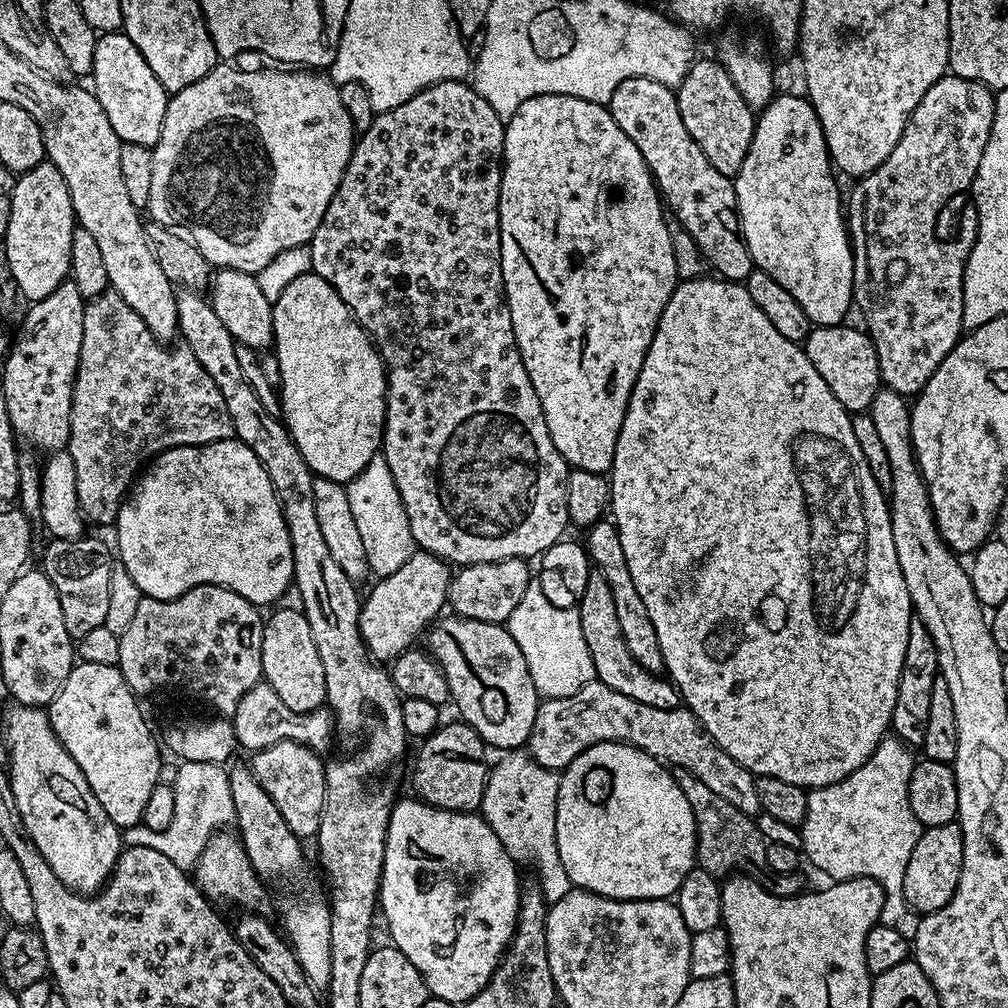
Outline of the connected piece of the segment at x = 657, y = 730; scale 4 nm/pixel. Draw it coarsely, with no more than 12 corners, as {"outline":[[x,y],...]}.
{"outline":[[597,679],[537,707],[526,751],[562,770],[602,742],[690,770],[755,817],[756,776],[683,706]]}

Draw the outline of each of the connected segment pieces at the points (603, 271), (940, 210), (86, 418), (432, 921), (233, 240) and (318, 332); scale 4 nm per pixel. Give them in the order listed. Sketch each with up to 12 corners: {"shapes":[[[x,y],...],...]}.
{"shapes":[[[605,105],[504,129],[500,253],[558,454],[612,471],[678,283]],[[945,74],[846,200],[892,392],[960,340],[993,89]],[[87,301],[70,438],[85,521],[146,462],[235,437],[199,362]],[[397,799],[378,908],[464,1006],[516,933],[522,879],[483,815]],[[220,62],[167,104],[151,221],[217,269],[305,246],[340,89]],[[316,272],[272,305],[282,423],[347,485],[381,451],[384,362]]]}

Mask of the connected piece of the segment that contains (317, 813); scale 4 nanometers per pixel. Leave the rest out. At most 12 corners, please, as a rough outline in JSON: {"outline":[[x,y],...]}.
{"outline":[[283,740],[251,759],[286,826],[315,837],[325,761]]}

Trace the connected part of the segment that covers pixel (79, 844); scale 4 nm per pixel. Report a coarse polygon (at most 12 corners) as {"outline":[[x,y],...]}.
{"outline":[[44,708],[4,716],[14,802],[81,894],[108,882],[122,832]]}

